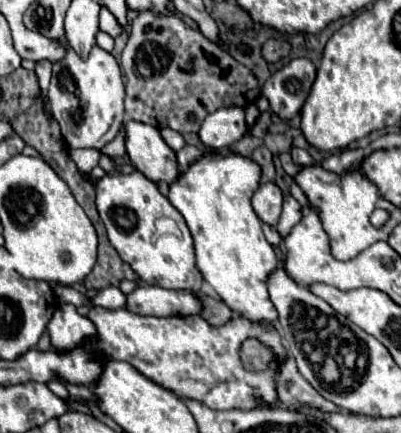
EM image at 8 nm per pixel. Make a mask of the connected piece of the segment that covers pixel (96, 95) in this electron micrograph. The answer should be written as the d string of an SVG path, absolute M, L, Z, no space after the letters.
M98 45L90 49L88 59L82 59L72 47L68 47L64 59L56 61L52 67L48 99L54 119L60 123L62 137L72 149L102 149L118 135L124 119L124 83L118 61Z

